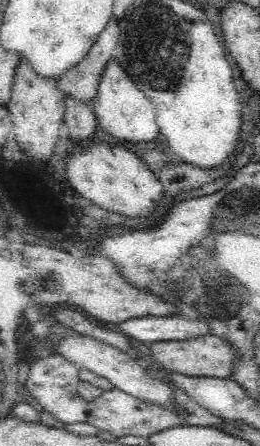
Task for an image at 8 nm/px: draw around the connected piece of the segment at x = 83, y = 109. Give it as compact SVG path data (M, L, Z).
M65 95L64 126L68 129L69 137L77 142L87 142L91 139L98 120L89 104L81 102L70 95Z

